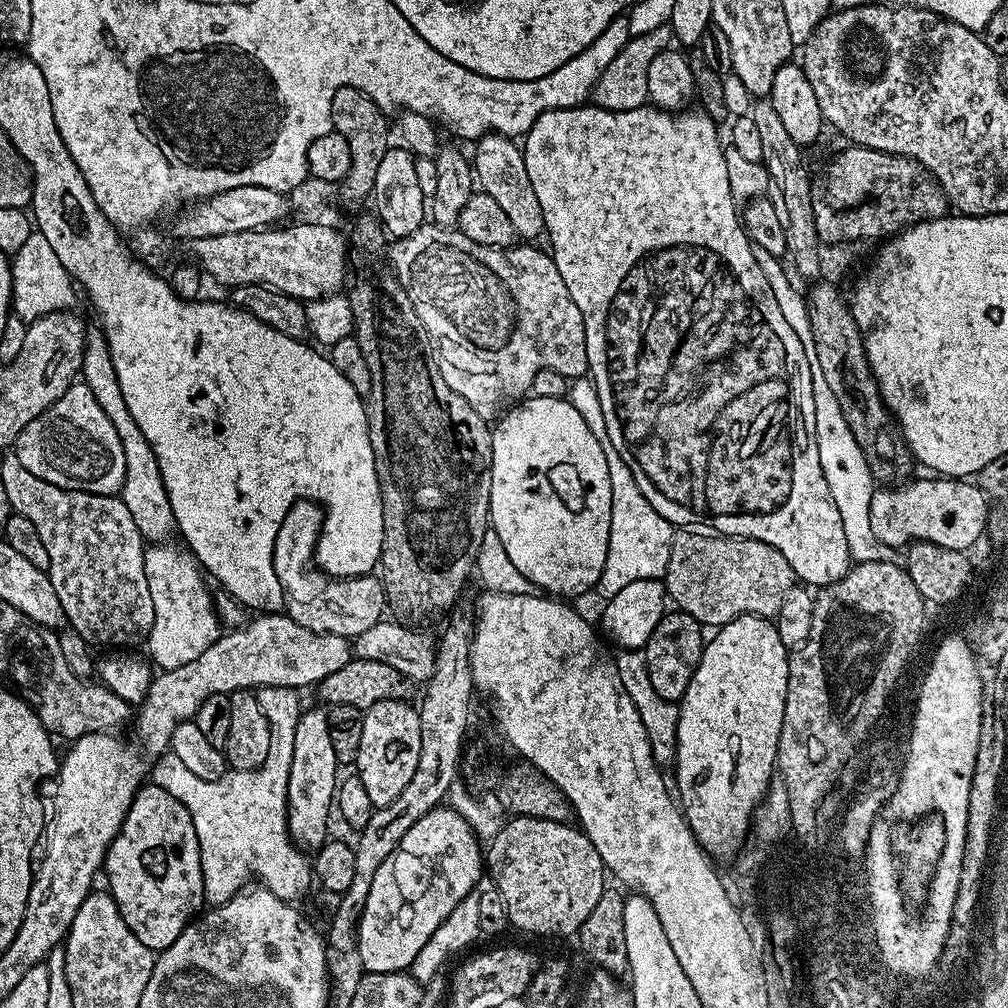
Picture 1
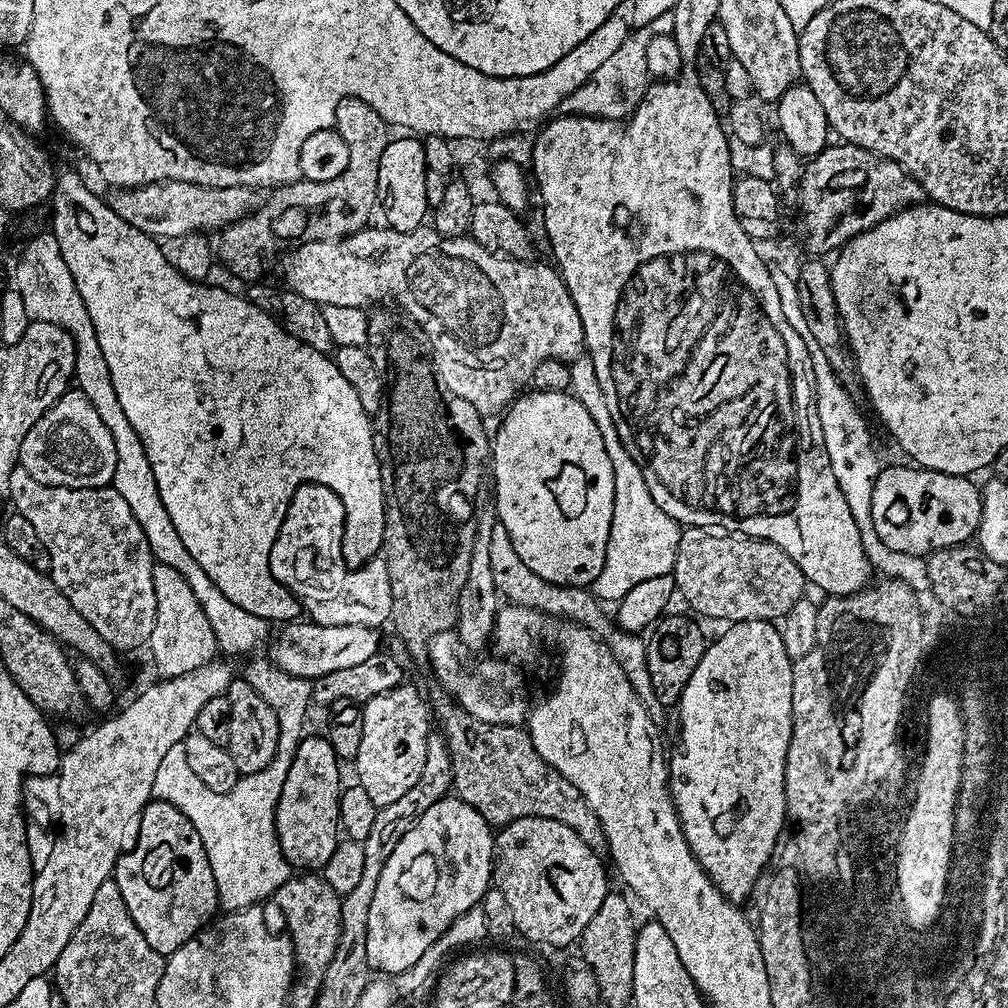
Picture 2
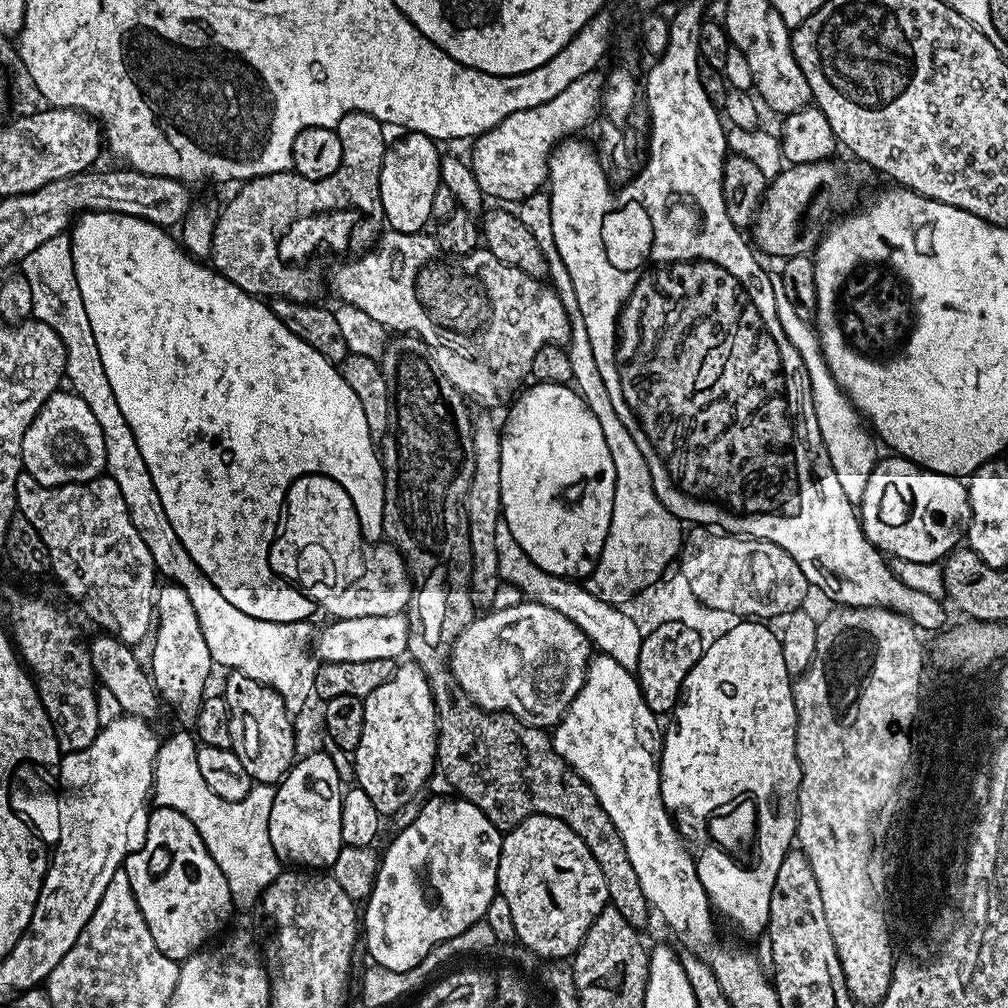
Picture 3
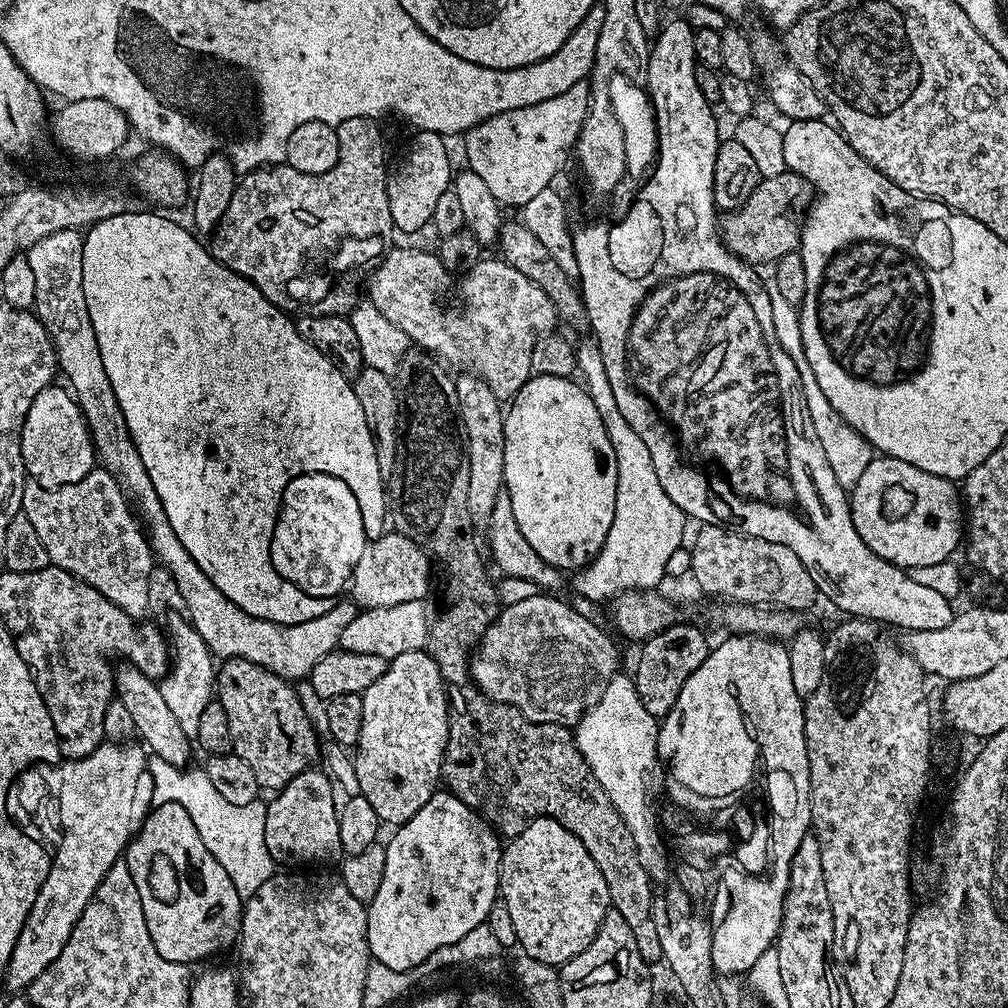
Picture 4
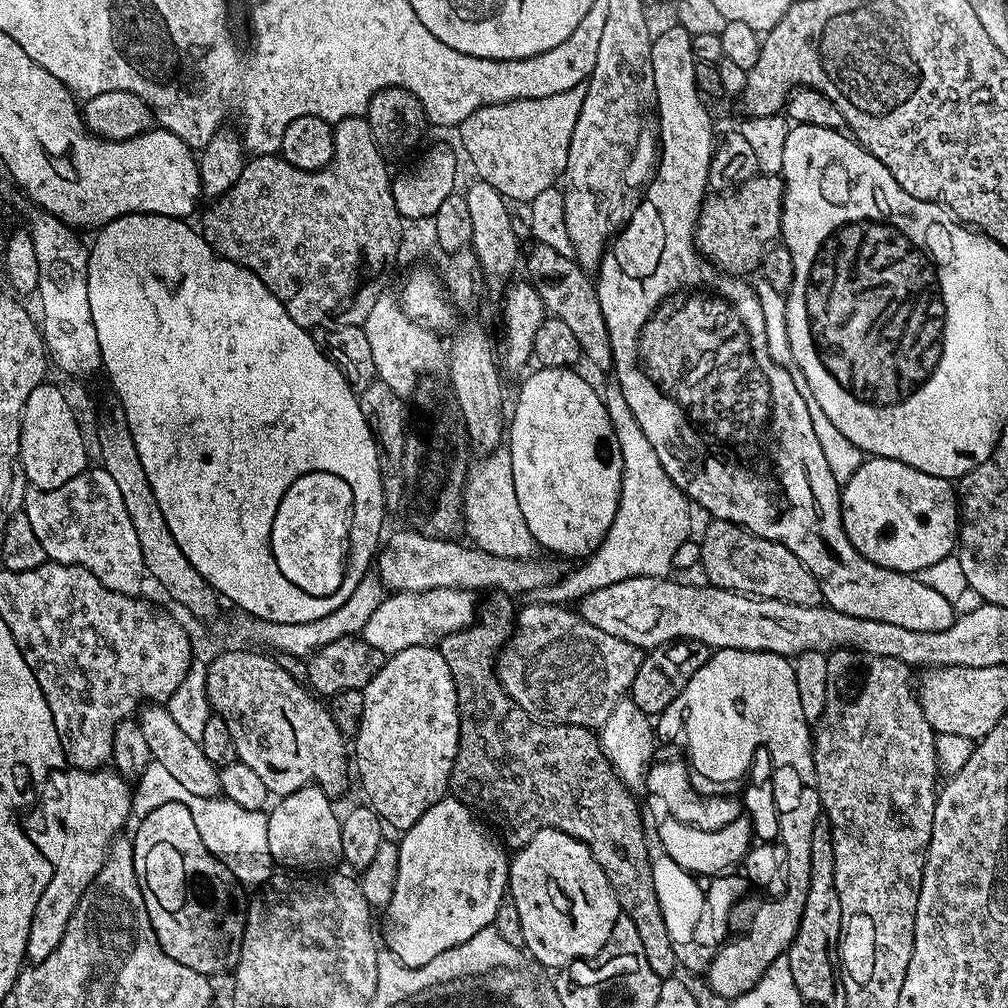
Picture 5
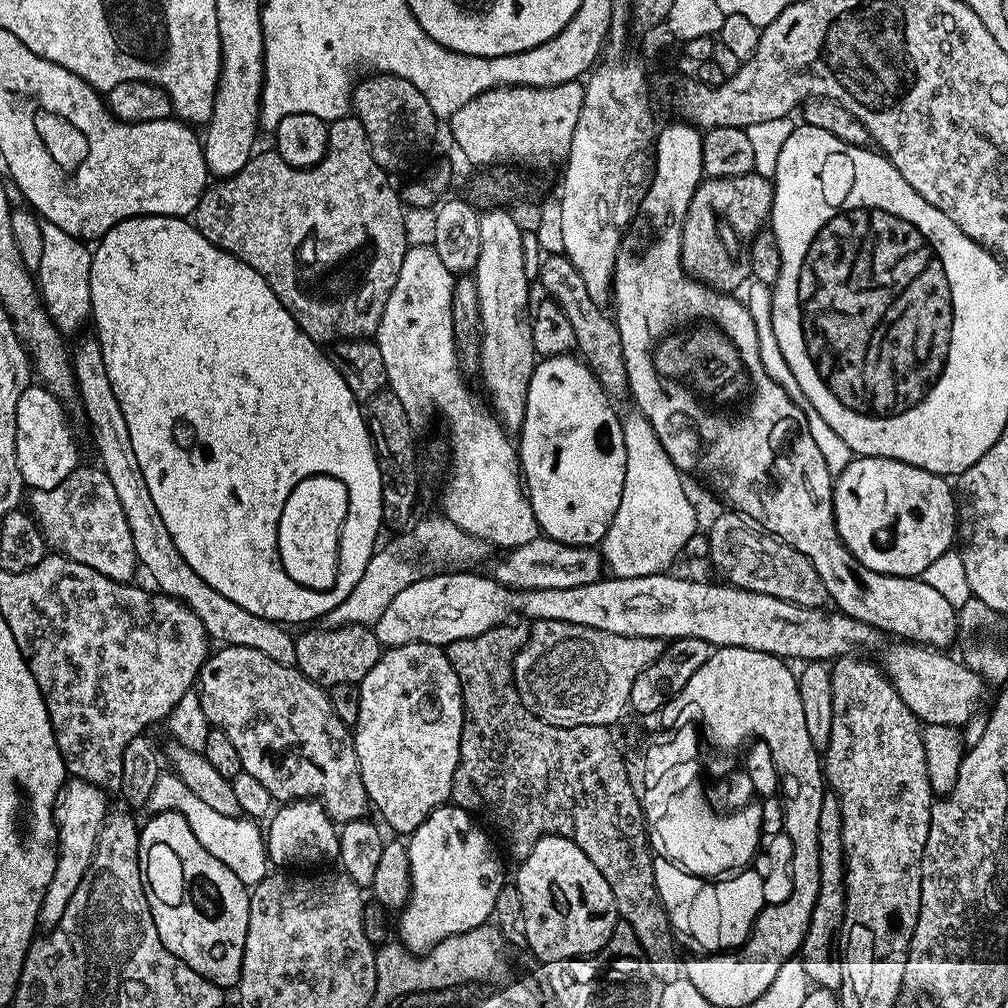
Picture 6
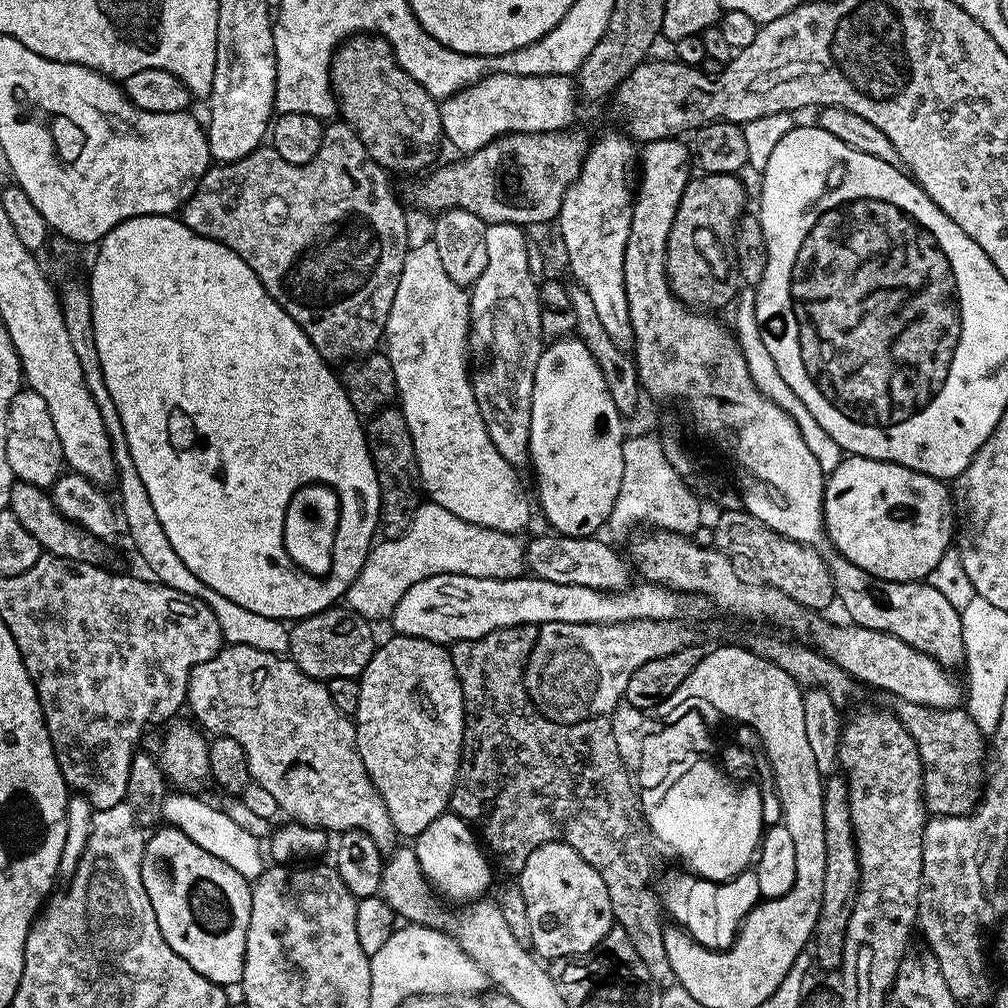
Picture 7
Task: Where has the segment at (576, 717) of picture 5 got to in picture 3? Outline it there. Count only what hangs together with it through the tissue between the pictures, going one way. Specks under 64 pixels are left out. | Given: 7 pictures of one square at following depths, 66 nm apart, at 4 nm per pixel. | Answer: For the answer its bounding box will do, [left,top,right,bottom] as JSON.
[446,598,594,729]

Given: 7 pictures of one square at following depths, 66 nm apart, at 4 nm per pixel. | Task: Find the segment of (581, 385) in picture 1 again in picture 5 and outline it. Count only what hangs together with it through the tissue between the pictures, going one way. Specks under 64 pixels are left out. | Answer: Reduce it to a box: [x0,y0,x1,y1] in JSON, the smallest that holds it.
[526,386,693,605]

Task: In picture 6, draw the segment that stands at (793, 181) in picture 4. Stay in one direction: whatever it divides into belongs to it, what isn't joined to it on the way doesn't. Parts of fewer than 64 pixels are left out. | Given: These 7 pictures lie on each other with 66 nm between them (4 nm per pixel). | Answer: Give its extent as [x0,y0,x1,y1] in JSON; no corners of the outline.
[680,171,772,294]

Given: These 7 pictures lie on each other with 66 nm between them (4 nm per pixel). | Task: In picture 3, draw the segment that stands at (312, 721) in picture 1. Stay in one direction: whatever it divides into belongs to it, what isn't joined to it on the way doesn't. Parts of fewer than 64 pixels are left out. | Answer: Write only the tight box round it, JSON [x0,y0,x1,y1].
[270,751,346,870]

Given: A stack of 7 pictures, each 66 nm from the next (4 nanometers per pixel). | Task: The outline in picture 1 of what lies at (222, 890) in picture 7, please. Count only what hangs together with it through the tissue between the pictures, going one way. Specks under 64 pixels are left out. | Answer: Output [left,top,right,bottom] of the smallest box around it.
[102,783,205,954]

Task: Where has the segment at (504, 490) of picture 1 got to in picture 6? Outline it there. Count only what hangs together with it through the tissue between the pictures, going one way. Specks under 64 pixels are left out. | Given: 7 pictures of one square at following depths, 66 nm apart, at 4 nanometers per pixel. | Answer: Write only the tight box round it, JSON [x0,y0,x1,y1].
[518,355,626,548]

